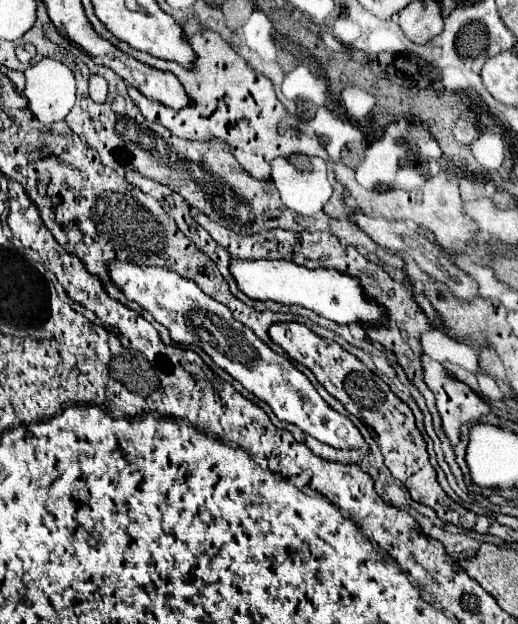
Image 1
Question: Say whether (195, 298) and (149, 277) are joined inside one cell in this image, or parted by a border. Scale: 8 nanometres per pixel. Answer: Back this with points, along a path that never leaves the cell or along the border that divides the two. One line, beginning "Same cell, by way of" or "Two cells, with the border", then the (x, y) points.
Same cell, by way of (194, 296), (179, 292), (165, 280)

